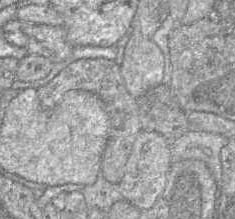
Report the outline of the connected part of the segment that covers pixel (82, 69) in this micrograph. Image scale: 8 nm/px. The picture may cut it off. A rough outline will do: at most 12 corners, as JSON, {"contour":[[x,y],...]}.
{"contour":[[79,59],[37,89],[44,111],[73,90],[105,104],[105,180],[120,183],[142,131],[120,65]]}

